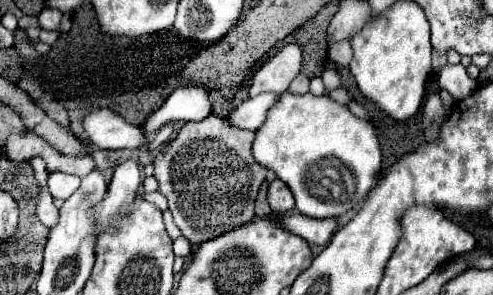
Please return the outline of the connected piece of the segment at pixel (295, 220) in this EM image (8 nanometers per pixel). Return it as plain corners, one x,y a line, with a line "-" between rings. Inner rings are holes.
271,214
271,216
275,220
279,220
279,224
285,230
305,238
309,244
321,244
321,246
329,242
329,238
331,238
331,234
335,232
335,226
337,226
337,222
333,218
315,220
315,218
307,218
303,214
289,214
285,218
279,218
277,214

